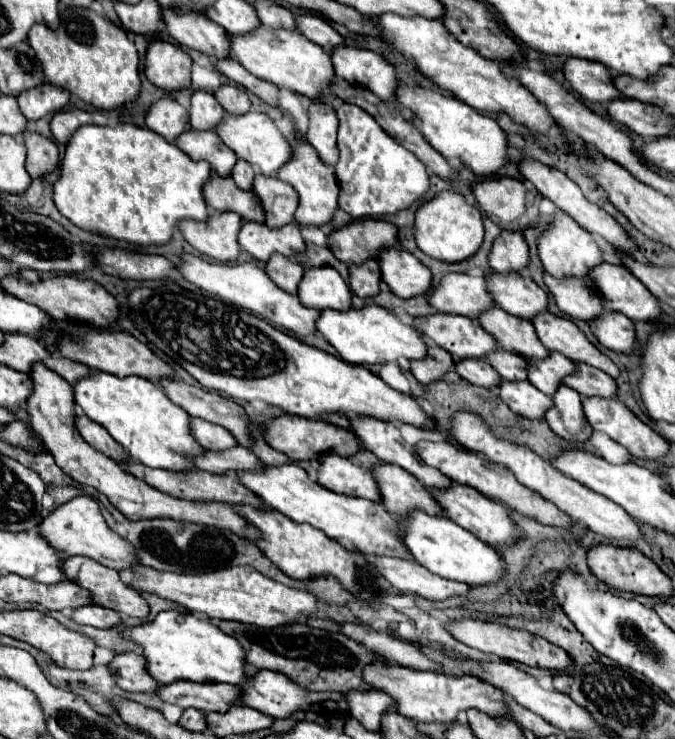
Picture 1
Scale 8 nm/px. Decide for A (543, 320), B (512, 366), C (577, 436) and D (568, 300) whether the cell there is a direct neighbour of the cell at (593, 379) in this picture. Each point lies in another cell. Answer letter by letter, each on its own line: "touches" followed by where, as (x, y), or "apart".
A: touches (597, 368)
B: apart
C: touches (573, 389)
D: apart

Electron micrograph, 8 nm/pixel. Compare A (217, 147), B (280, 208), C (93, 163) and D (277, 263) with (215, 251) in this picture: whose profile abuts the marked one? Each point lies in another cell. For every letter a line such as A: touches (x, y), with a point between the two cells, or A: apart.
A: apart
B: apart
C: touches (192, 219)
D: apart

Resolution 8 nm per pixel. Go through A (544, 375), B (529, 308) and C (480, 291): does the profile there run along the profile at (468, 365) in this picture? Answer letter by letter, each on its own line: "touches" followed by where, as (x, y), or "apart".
A: apart
B: apart
C: apart

